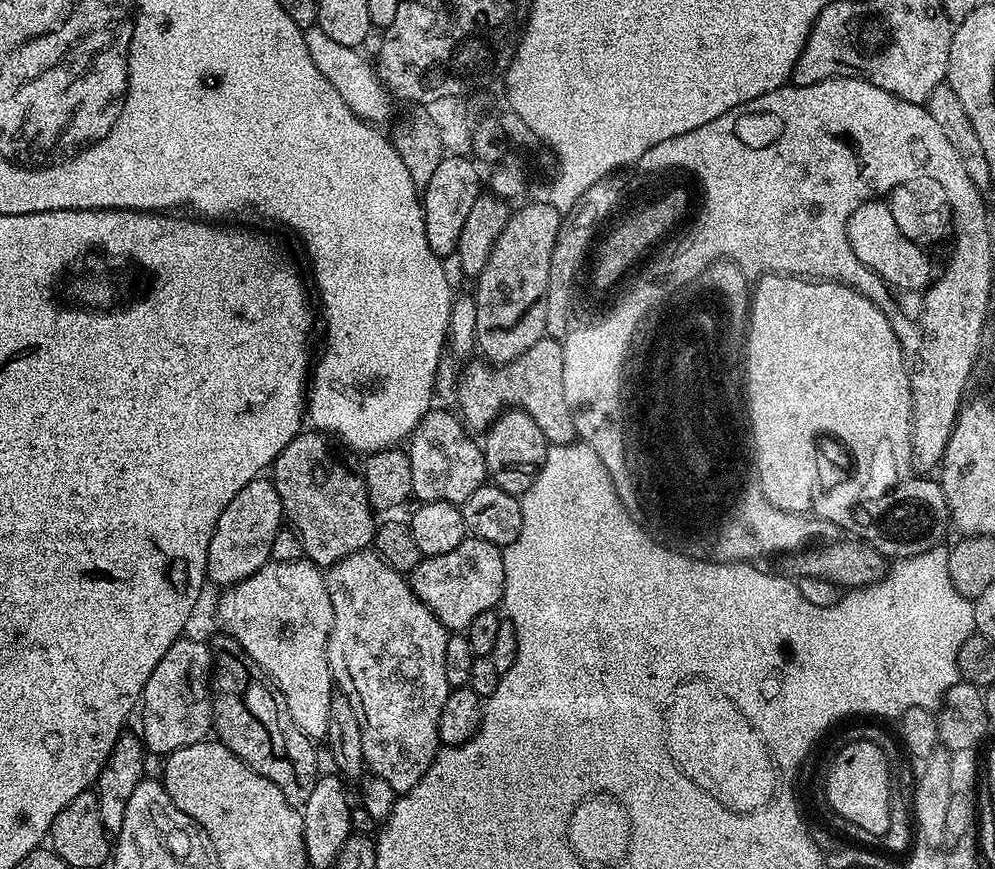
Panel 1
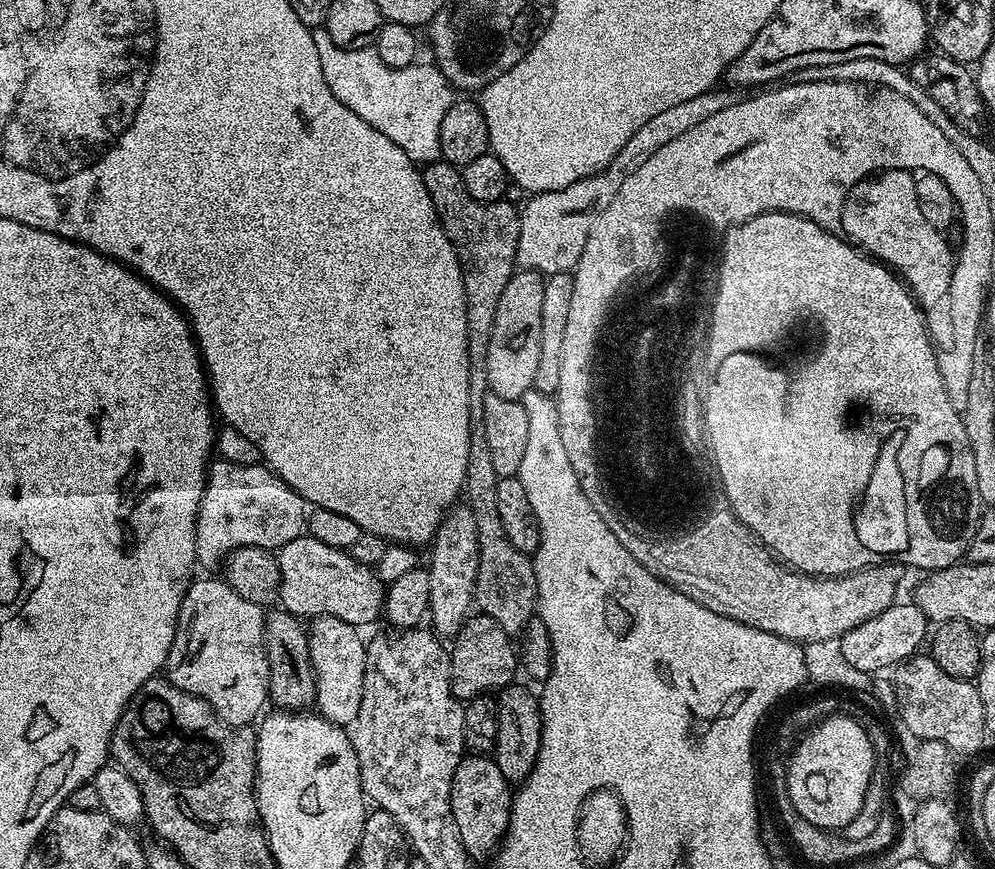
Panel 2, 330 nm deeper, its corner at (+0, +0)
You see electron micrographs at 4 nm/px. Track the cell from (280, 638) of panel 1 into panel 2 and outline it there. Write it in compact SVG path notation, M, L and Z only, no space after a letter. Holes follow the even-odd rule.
M318 616L311 621L308 628L308 663L312 670L312 678L316 682L316 703L315 707L318 709L319 715L325 716L330 722L339 724L341 726L351 726L354 722L354 718L358 718L358 706L362 706L362 678L364 677L364 671L366 670L366 662L364 661L364 650L366 647L365 641L360 641L360 636L353 625L342 622L338 618L333 616Z

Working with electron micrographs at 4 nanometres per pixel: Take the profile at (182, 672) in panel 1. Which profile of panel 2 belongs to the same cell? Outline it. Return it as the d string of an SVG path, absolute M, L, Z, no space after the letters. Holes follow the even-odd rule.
M193 579L178 614L176 637L166 665L166 679L176 688L206 701L219 720L225 720L235 728L251 725L251 720L255 721L265 711L264 704L269 703L270 670L264 649L265 615L261 605L246 602L246 598L234 594L232 587L223 579Z

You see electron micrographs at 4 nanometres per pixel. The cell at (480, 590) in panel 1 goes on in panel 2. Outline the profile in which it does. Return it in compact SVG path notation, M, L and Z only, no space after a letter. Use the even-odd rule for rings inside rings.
M302 534L294 538L294 542L286 542L286 546L278 549L276 561L280 575L278 604L291 616L333 616L353 626L372 624L381 619L385 585L380 583L369 565L355 560L351 551L326 546L326 542L318 542L318 538Z

